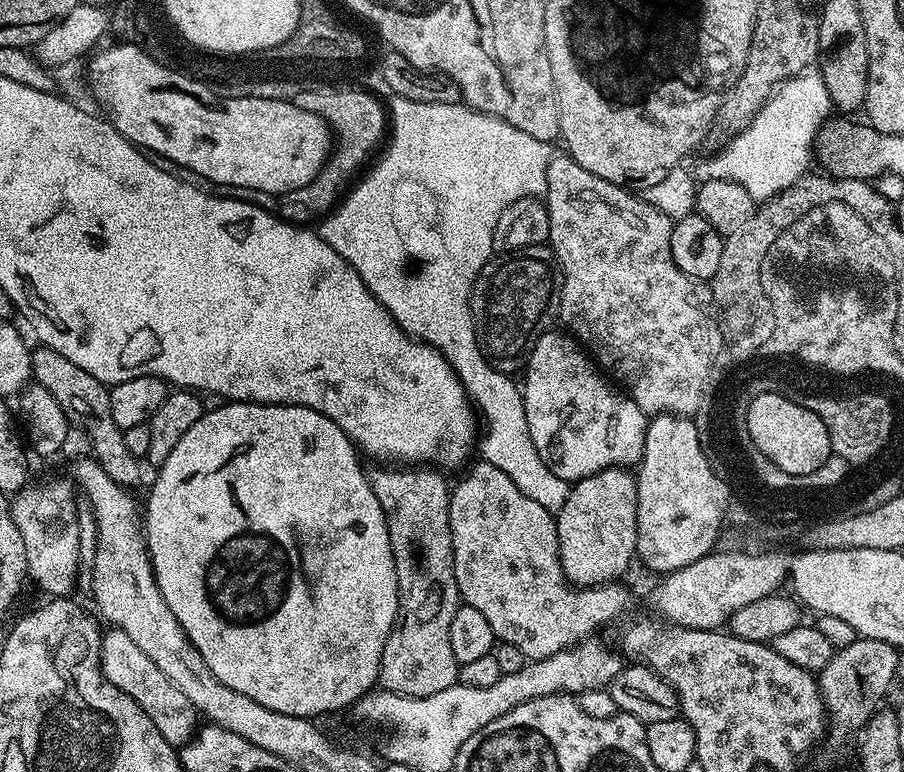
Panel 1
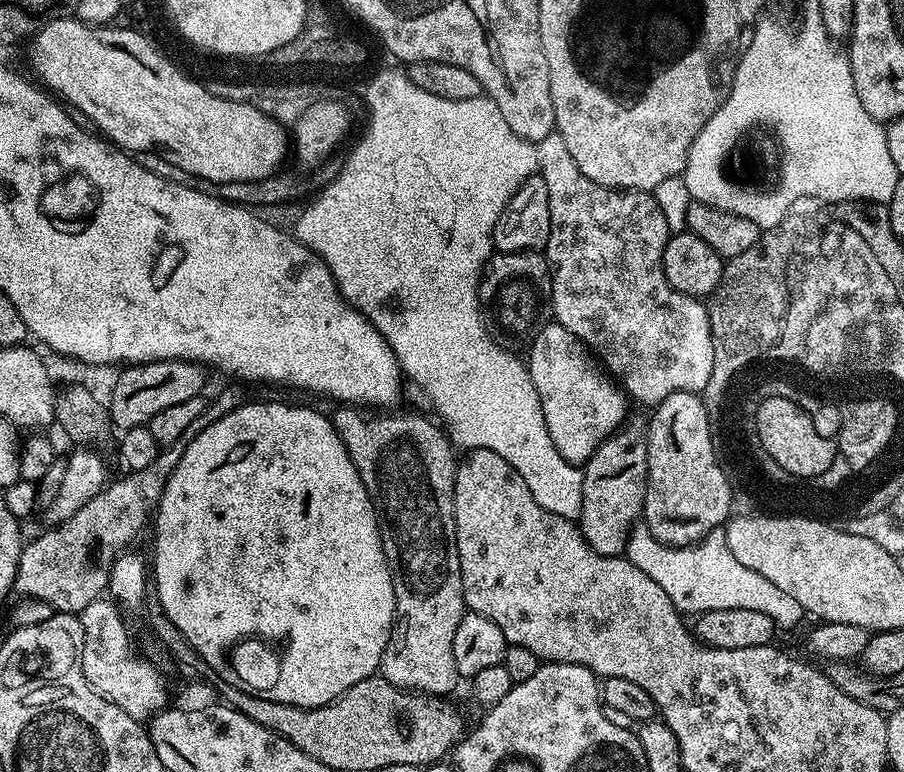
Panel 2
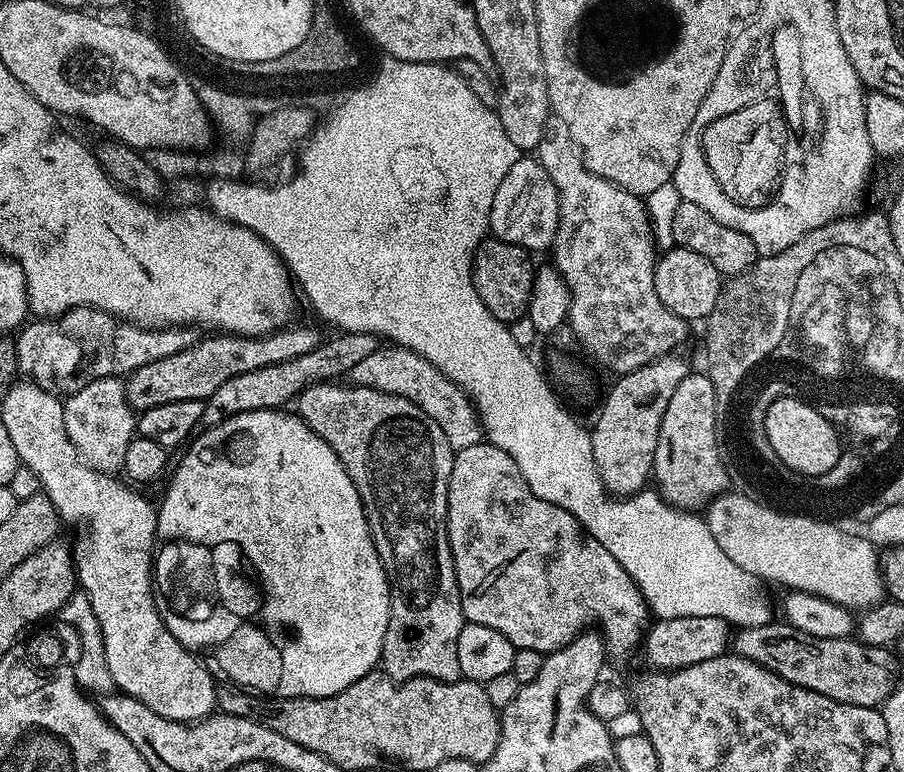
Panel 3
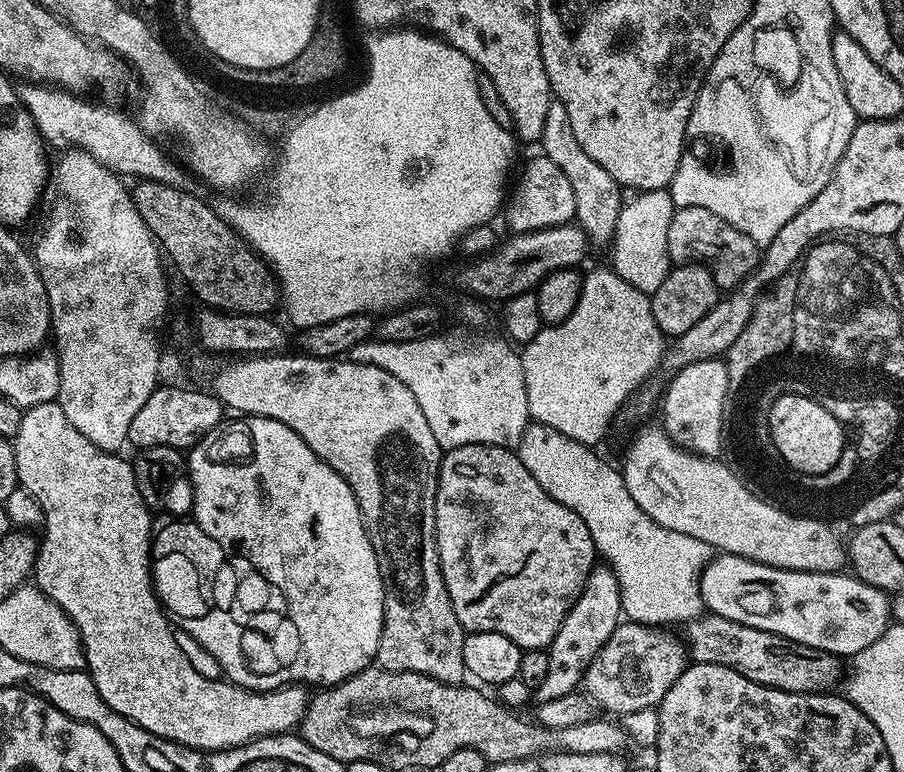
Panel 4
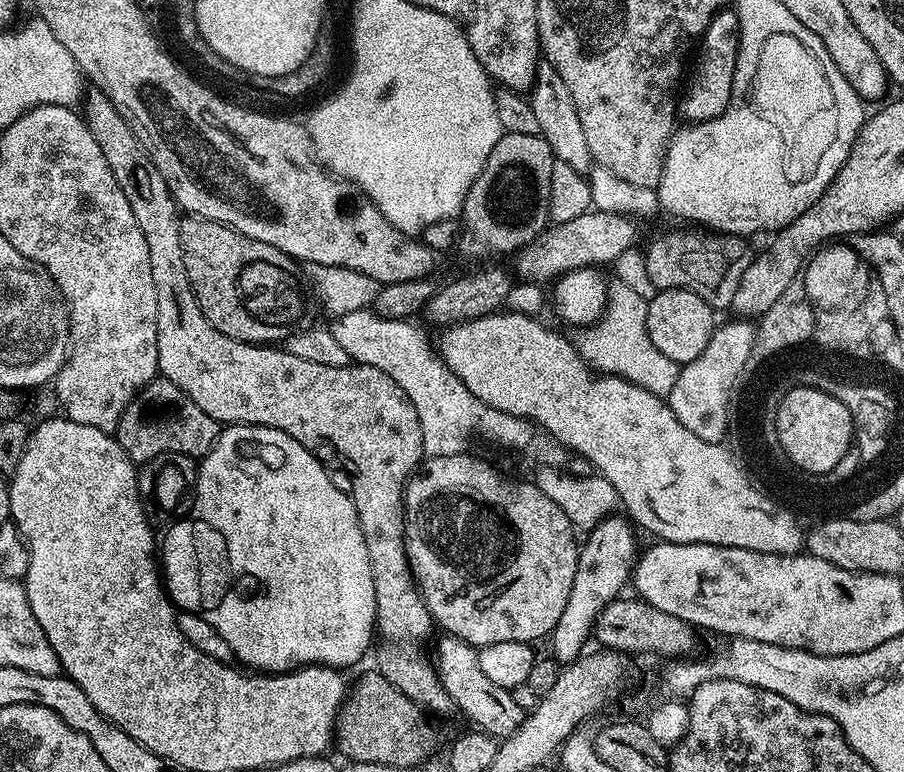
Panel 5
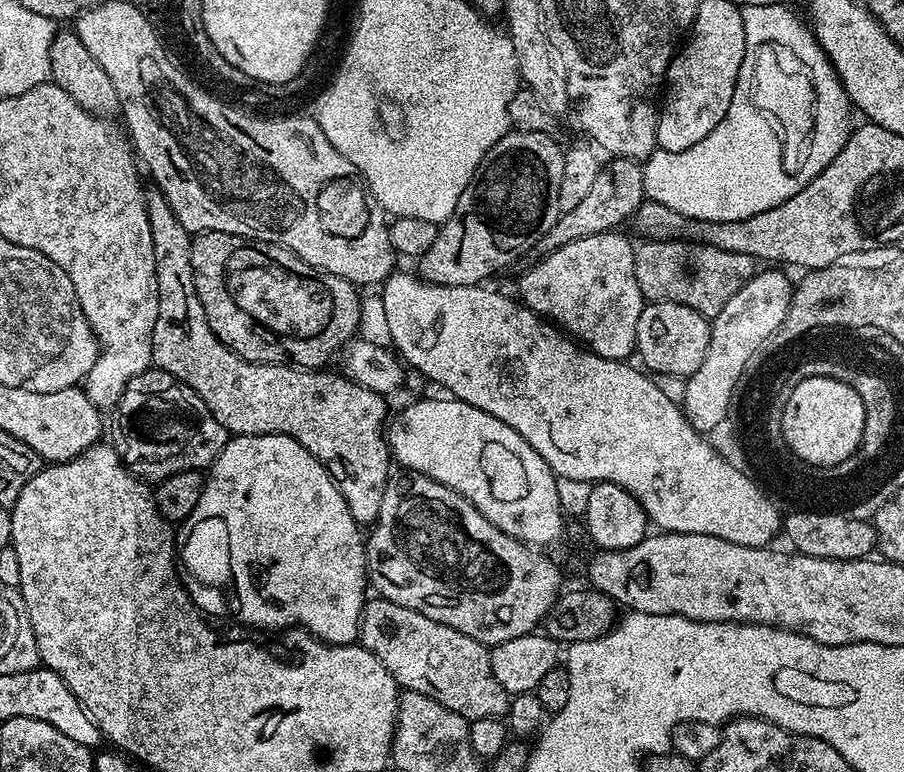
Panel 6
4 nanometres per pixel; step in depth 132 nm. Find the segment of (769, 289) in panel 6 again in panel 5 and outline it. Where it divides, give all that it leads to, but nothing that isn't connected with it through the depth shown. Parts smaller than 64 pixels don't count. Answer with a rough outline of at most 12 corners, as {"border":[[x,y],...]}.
{"border":[[732,318],[666,397],[702,442],[727,437],[731,387],[756,341]]}

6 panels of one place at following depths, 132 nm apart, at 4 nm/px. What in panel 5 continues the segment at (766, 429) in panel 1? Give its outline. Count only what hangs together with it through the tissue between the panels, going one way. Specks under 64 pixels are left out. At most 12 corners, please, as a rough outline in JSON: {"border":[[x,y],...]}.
{"border":[[814,388],[776,410],[789,462],[818,476],[854,444],[850,410]]}

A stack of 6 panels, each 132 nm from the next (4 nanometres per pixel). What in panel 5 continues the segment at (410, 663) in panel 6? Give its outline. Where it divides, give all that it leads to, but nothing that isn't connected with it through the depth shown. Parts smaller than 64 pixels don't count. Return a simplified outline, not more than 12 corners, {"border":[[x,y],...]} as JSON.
{"border":[[441,635],[434,667],[455,711],[491,736],[514,734],[525,713],[494,686],[477,649]]}

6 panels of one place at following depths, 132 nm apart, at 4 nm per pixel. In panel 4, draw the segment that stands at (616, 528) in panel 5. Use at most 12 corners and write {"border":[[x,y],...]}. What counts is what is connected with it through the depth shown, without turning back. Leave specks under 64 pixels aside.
{"border":[[588,575],[547,649],[537,701],[573,695],[621,623],[618,578]]}

